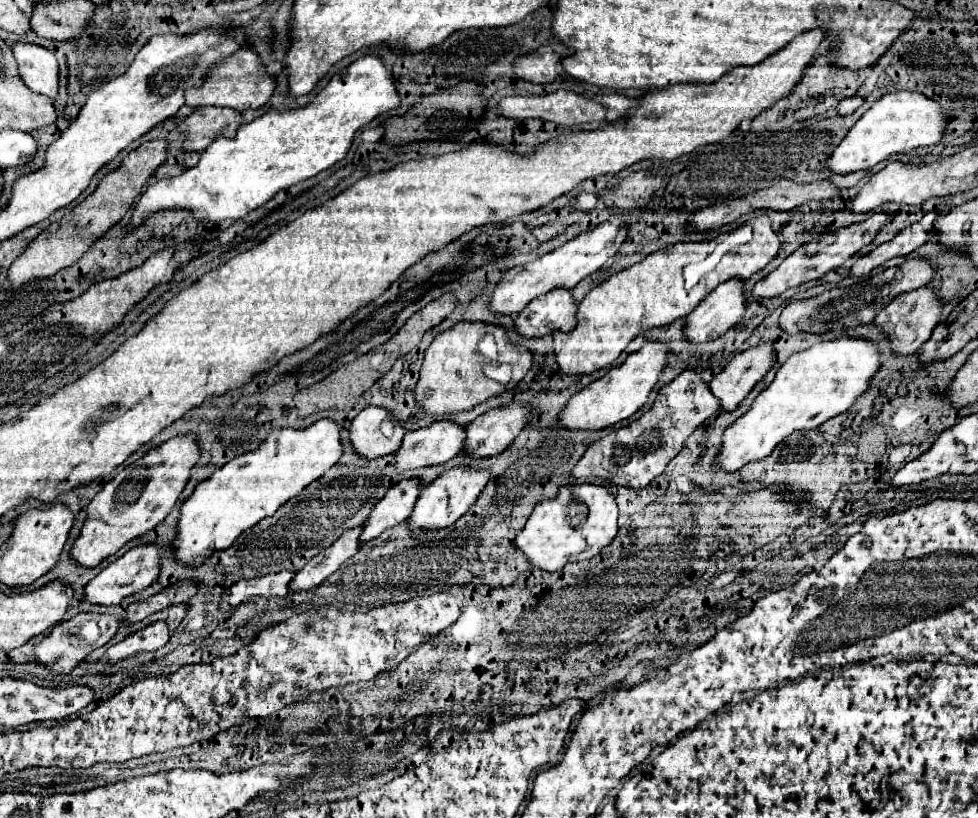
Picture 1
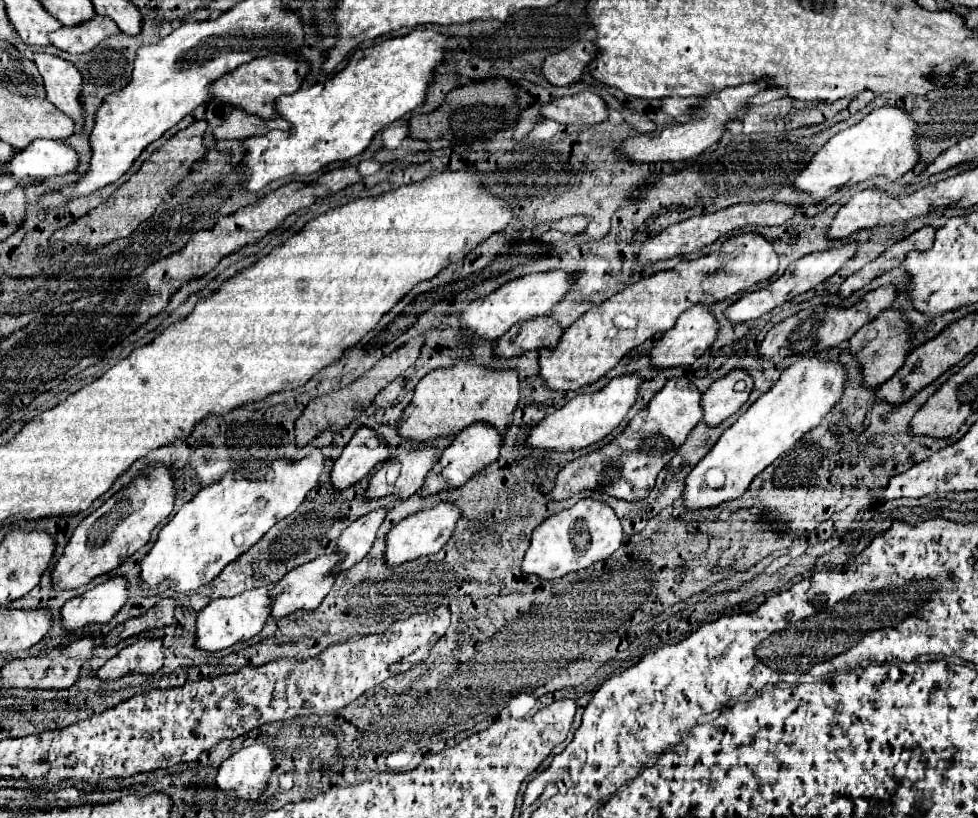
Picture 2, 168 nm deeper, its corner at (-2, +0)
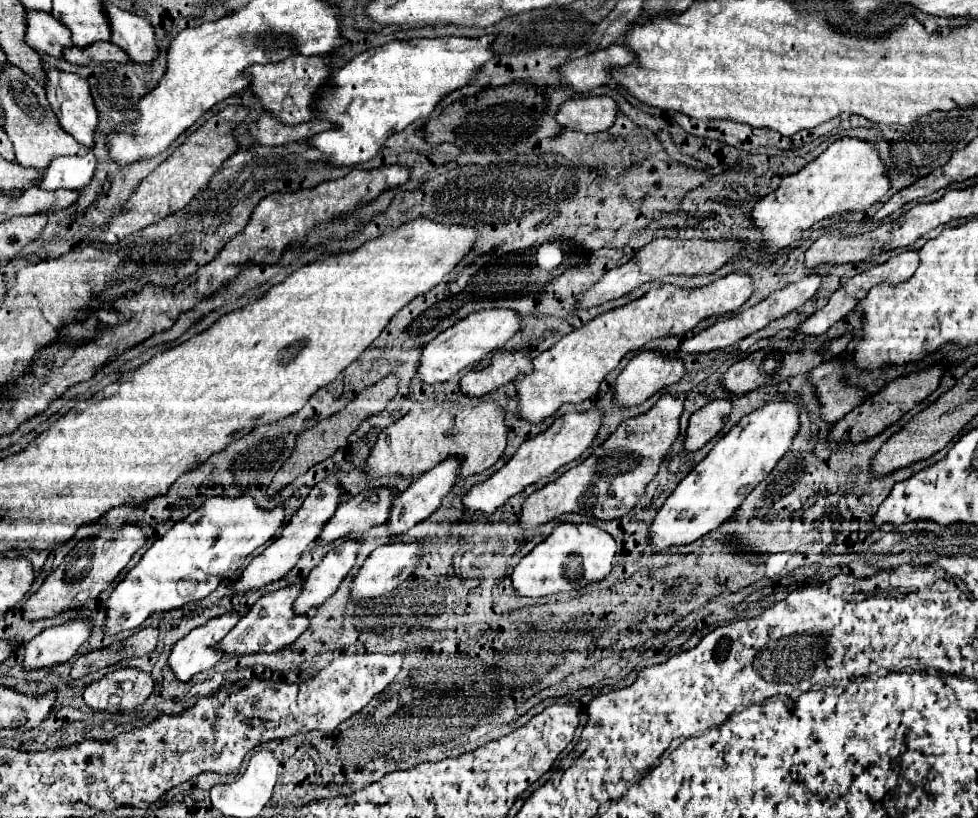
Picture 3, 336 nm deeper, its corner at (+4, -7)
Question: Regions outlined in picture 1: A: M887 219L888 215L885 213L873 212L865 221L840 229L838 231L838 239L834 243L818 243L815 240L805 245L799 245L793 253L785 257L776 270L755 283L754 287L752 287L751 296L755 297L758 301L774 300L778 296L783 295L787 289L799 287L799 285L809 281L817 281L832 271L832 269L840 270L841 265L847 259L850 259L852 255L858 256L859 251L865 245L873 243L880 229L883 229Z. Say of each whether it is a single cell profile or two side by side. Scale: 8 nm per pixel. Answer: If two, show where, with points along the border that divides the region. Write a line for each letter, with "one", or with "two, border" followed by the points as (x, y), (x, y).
A: one

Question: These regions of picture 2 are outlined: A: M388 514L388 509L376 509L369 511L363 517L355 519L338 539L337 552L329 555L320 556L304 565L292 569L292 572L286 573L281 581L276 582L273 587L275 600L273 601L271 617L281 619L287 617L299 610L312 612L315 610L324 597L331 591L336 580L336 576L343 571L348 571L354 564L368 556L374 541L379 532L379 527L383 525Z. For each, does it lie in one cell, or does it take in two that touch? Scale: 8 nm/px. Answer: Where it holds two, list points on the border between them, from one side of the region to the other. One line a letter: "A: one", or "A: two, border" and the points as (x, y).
A: two, border (337, 552), (344, 554), (334, 568), (337, 574)

